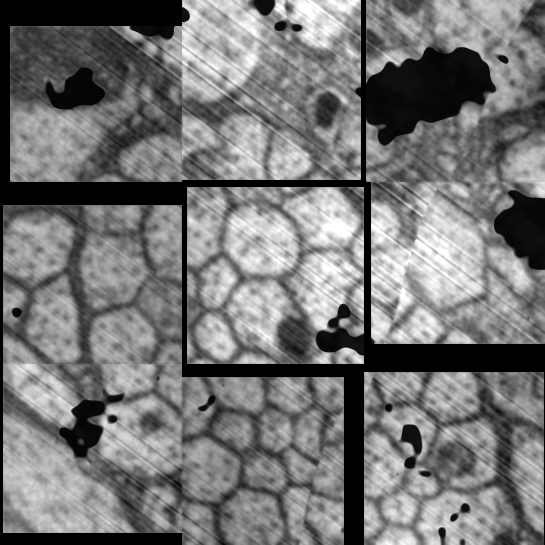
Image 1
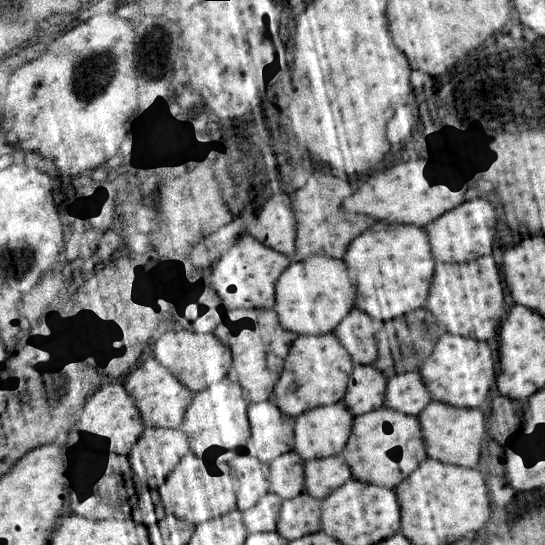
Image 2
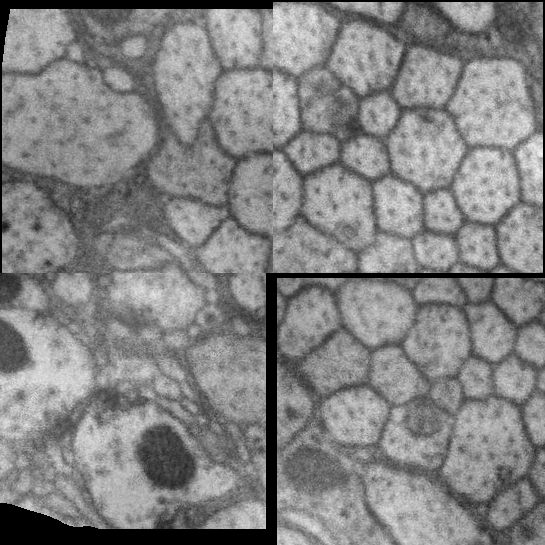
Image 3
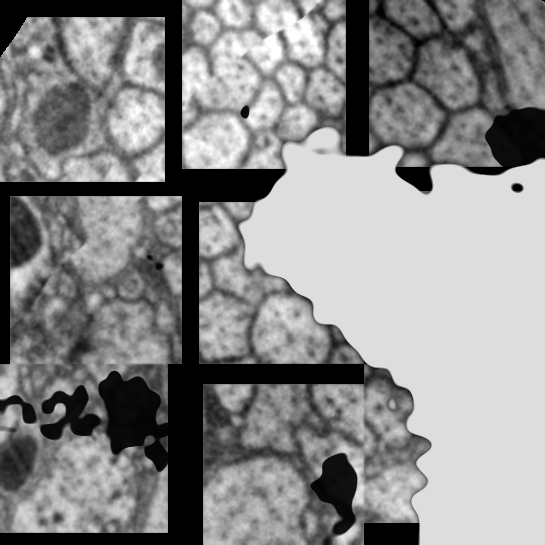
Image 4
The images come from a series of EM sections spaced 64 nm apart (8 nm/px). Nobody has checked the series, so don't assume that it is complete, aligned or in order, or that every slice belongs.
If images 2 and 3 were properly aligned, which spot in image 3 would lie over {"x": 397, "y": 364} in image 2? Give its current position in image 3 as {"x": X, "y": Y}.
{"x": 348, "y": 121}

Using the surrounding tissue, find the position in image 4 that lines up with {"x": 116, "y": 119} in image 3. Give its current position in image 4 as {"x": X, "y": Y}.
{"x": 275, "y": 503}

